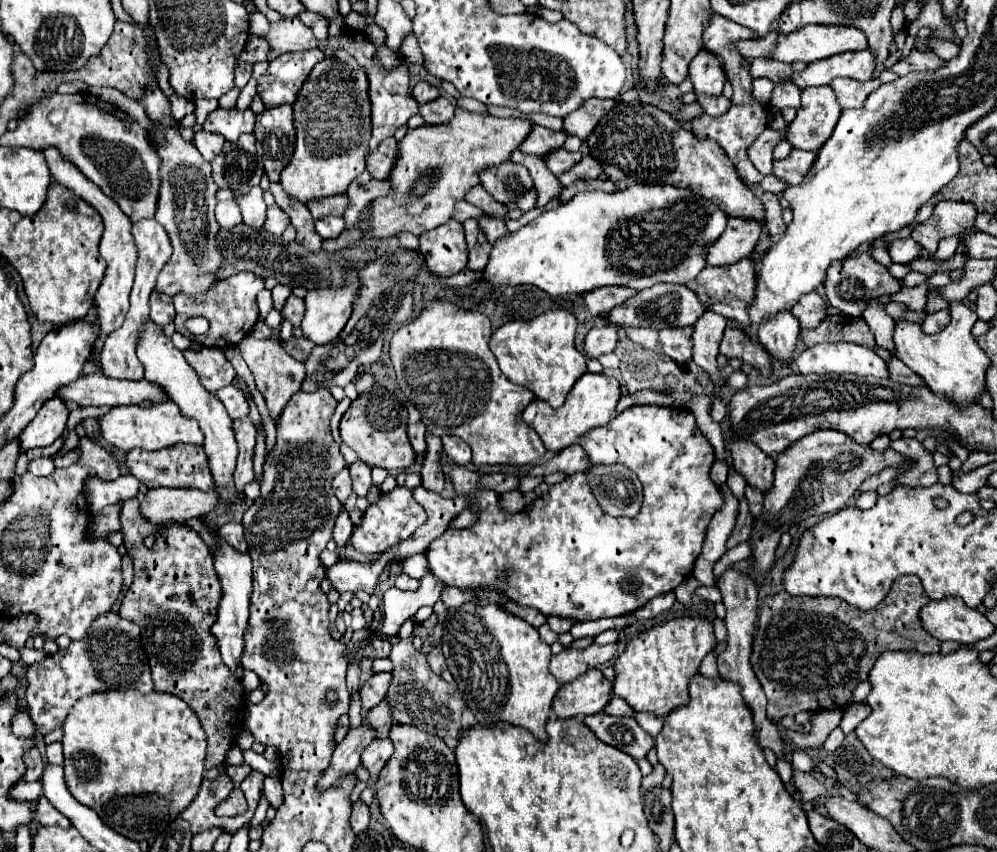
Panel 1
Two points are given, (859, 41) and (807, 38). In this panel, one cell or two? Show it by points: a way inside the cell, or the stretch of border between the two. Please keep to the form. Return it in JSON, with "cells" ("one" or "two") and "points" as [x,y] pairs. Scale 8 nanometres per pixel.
{"cells":"one","points":[[833,39]]}

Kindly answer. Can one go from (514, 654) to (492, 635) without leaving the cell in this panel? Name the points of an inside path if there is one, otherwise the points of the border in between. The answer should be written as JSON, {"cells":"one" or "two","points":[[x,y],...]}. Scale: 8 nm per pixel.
{"cells":"one","points":[[508,648]]}

